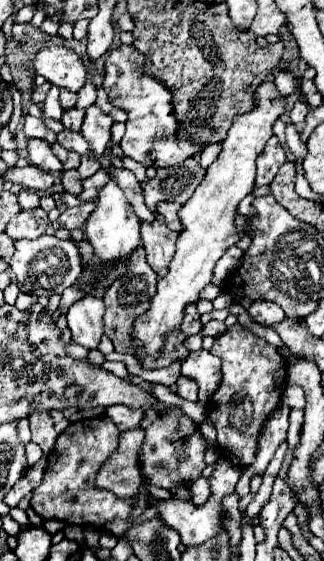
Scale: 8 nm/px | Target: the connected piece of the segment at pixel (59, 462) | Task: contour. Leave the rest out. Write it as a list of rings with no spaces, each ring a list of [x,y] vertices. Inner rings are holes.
[[[106,416],[82,418],[78,422],[72,422],[58,436],[48,456],[44,480],[34,490],[34,496],[30,502],[34,512],[42,518],[56,518],[76,526],[90,526],[90,528],[96,528],[98,532],[108,532],[120,538],[124,534],[124,524],[128,522],[138,498],[136,496],[118,498],[116,494],[98,490],[94,486],[96,472],[100,470],[100,466],[104,464],[110,453],[114,452],[114,448],[118,447],[118,436],[120,436],[120,430]]]

